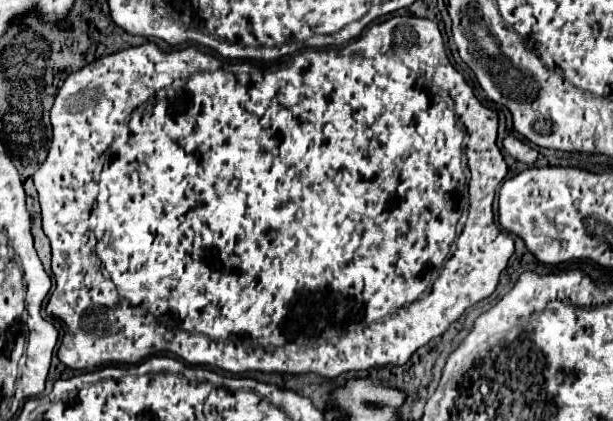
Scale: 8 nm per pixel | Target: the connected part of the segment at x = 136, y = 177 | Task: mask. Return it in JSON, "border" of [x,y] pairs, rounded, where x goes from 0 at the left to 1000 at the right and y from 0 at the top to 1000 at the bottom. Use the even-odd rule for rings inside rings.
{"border":[[[639,38],[620,57],[607,57],[591,90],[564,105],[555,119],[509,119],[499,114],[473,138],[463,138],[460,147],[450,152],[437,152],[437,147],[411,147],[411,143],[365,143],[365,138],[352,138],[346,128],[326,124],[320,109],[307,109],[297,119],[277,119],[268,124],[258,114],[258,105],[251,100],[238,100],[232,109],[219,109],[219,114],[206,114],[199,124],[160,138],[153,147],[147,147],[147,157],[137,157],[134,166],[114,176],[104,195],[104,204],[98,209],[98,219],[91,223],[88,252],[82,261],[82,280],[85,280],[85,337],[82,337],[82,356],[75,380],[69,385],[69,394],[59,404],[59,413],[52,418],[55,442],[62,451],[65,466],[65,489],[69,489],[69,546],[82,570],[85,584],[85,646],[91,660],[91,689],[85,694],[78,722],[75,722],[75,746],[104,784],[101,798],[101,817],[95,827],[95,855],[101,865],[108,865],[117,879],[140,879],[140,874],[160,874],[160,869],[173,869],[183,860],[212,860],[222,865],[241,846],[251,841],[284,841],[290,850],[297,850],[300,860],[313,865],[313,869],[352,869],[359,879],[378,884],[378,888],[392,888],[392,884],[470,884],[470,888],[522,888],[529,898],[551,898],[555,888],[564,884],[584,884],[584,879],[604,879],[604,874],[646,874],[646,869],[659,869],[662,860],[669,860],[672,841],[688,827],[692,817],[698,817],[705,803],[718,798],[737,765],[744,765],[760,732],[773,727],[777,717],[796,708],[809,679],[812,679],[812,656],[816,646],[825,637],[829,613],[838,603],[838,565],[829,556],[819,556],[812,546],[812,537],[806,537],[806,504],[803,504],[803,480],[806,480],[806,461],[812,437],[822,428],[822,418],[829,413],[829,394],[822,385],[822,371],[816,361],[816,352],[809,347],[809,314],[812,314],[812,271],[806,261],[799,261],[793,252],[786,252],[780,242],[780,233],[770,223],[770,209],[760,200],[760,190],[754,185],[754,176],[744,171],[744,162],[734,152],[728,119],[724,119],[724,95],[721,81],[715,71],[715,57],[698,48],[698,43],[679,43],[679,38]],[[760,328],[760,375],[763,375],[763,399],[770,409],[767,418],[767,442],[763,442],[763,461],[767,461],[767,480],[763,480],[763,523],[757,534],[754,556],[747,561],[744,575],[744,594],[734,613],[715,603],[715,594],[708,594],[708,561],[718,561],[718,570],[737,570],[737,504],[747,499],[750,485],[750,456],[757,456],[757,442],[762,428],[754,397],[754,371],[759,368]],[[166,366],[173,366],[173,387],[166,404]],[[157,489],[157,603],[153,603],[153,551],[147,546],[147,504]],[[163,622],[173,637],[173,646],[179,651],[179,665],[170,656]],[[711,641],[721,641],[715,656],[715,670],[708,670],[705,689],[701,670],[705,670],[705,651]]]}

